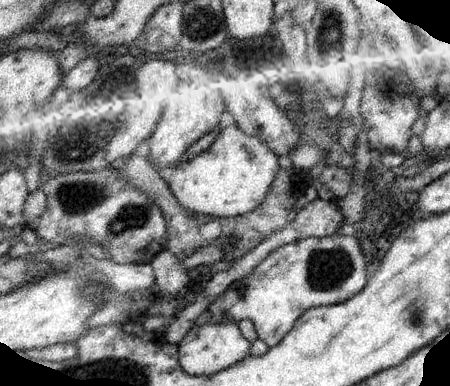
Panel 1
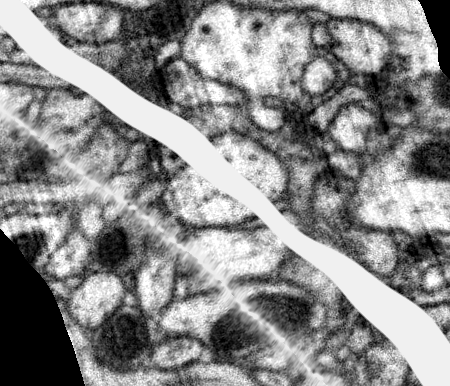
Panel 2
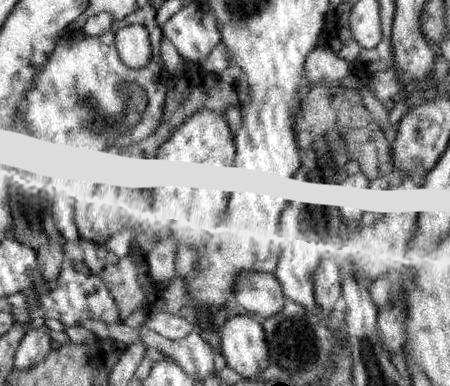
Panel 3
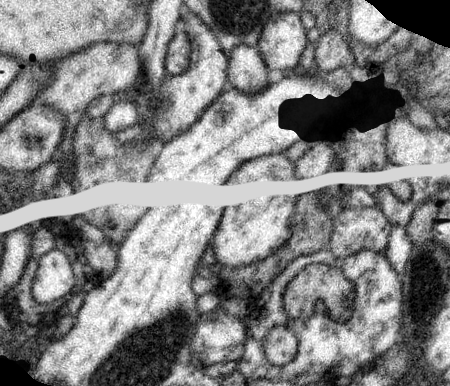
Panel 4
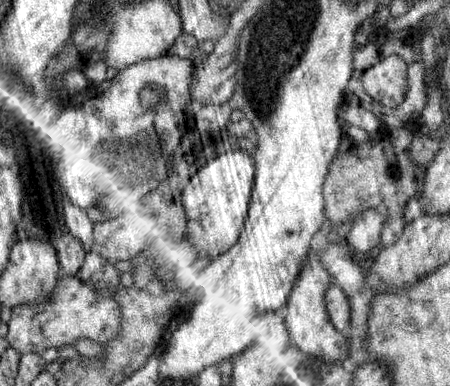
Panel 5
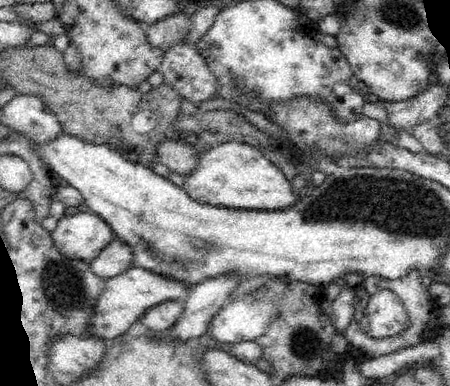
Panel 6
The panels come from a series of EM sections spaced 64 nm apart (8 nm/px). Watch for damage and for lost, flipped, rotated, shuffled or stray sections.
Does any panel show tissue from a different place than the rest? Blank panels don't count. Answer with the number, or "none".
none

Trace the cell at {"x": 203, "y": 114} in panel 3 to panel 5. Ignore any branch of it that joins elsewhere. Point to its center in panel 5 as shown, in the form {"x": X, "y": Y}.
{"x": 216, "y": 200}

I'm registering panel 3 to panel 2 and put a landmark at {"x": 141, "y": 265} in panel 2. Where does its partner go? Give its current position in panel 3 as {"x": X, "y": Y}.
{"x": 231, "y": 297}

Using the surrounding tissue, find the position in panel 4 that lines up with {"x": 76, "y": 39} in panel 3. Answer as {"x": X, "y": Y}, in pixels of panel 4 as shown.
{"x": 330, "y": 370}

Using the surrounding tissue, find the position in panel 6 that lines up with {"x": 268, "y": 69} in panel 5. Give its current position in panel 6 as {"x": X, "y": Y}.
{"x": 372, "y": 196}

